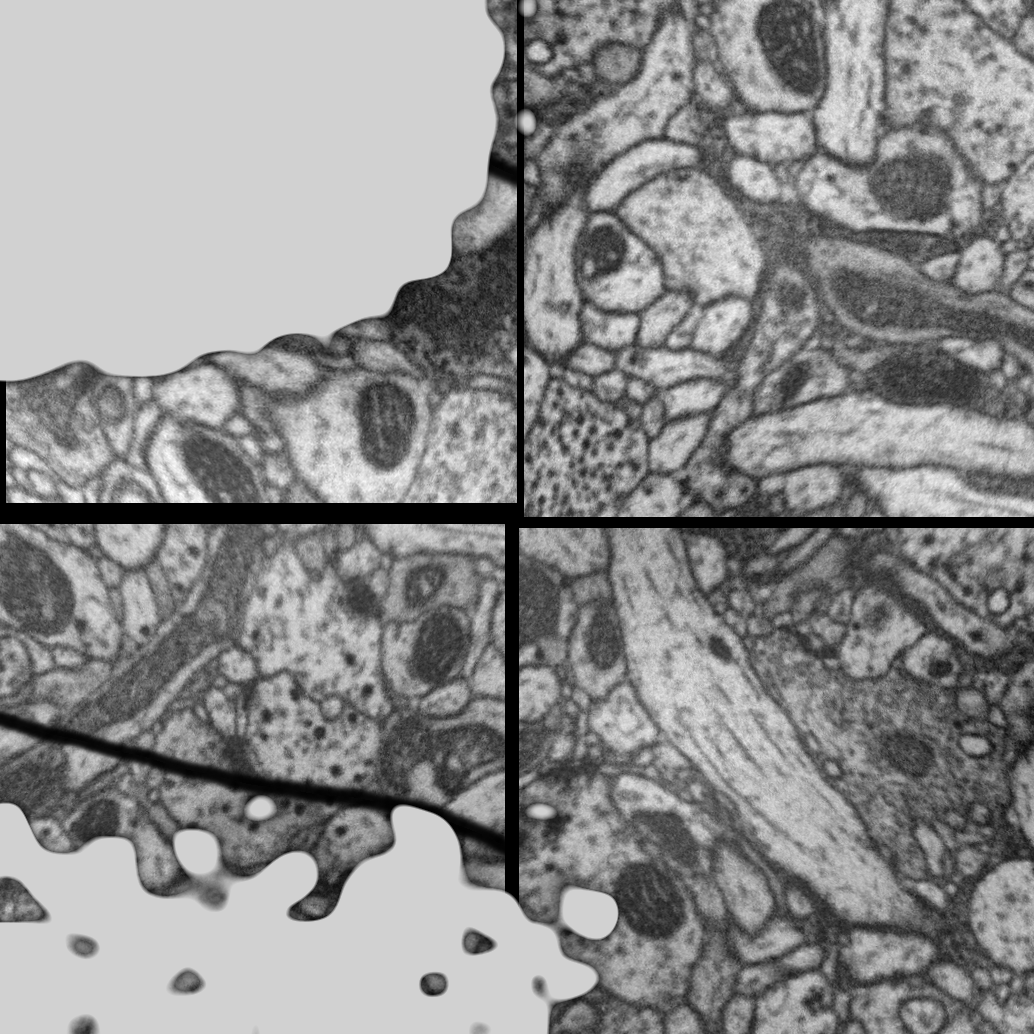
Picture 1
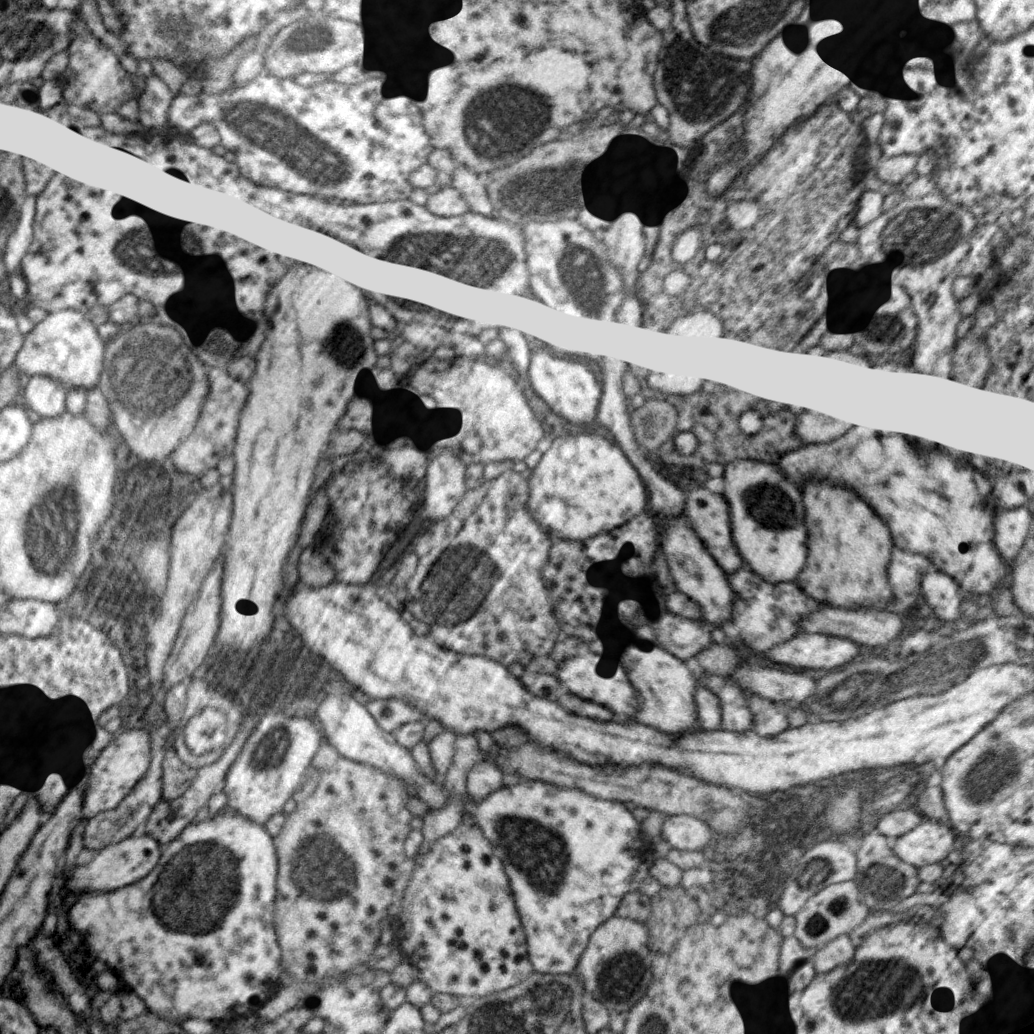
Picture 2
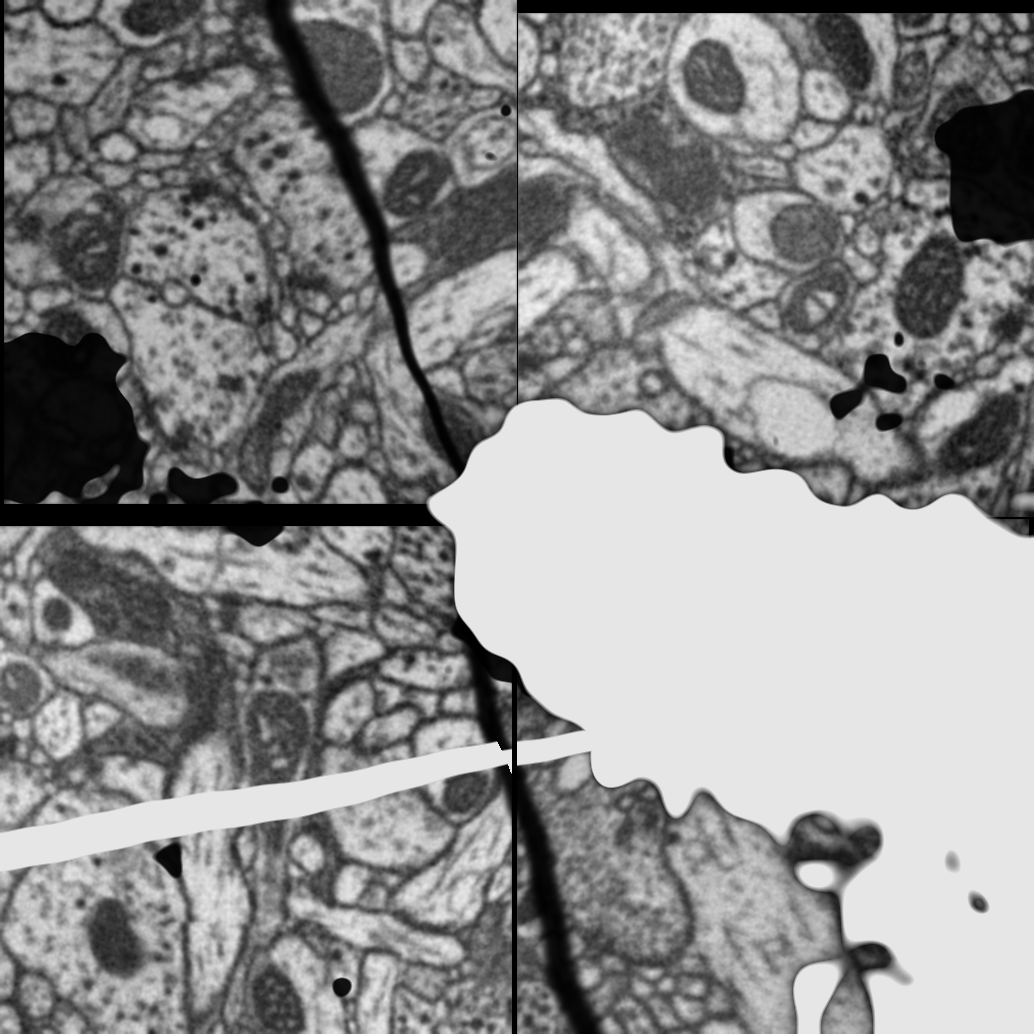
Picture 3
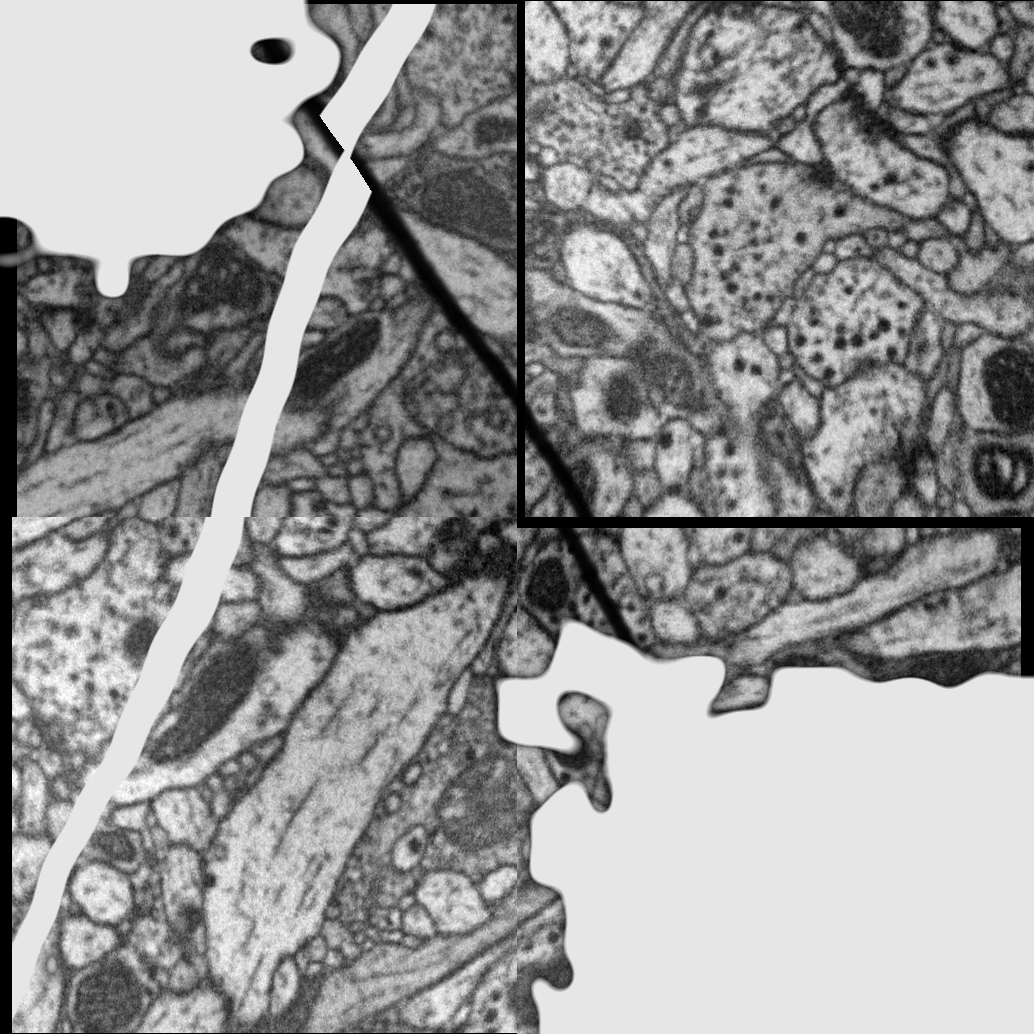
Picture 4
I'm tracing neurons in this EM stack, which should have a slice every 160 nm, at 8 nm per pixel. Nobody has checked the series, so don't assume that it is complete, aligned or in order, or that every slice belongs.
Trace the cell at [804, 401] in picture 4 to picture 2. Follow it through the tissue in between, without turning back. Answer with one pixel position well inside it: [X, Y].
[486, 776]

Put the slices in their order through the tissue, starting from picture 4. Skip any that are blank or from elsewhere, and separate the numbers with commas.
4, 1, 3, 2

